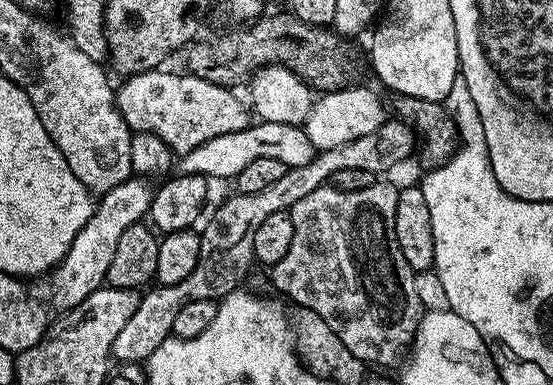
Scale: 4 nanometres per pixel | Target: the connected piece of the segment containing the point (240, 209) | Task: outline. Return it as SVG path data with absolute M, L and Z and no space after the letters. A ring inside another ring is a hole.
M387 118L372 134L353 139L347 145L336 146L335 149L319 151L306 166L287 168L286 173L265 190L256 194L238 192L228 197L211 214L210 221L200 228L200 259L196 261L196 270L192 270L192 274L188 274L184 282L151 287L145 293L147 296L143 295L139 299L132 318L124 322L120 334L116 334L116 342L112 342L113 359L123 364L149 361L157 353L154 351L166 339L171 339L172 322L176 322L176 314L180 314L180 310L183 306L188 306L188 302L220 302L228 294L239 291L243 287L242 279L250 267L255 267L256 264L252 238L256 238L256 230L266 221L268 214L289 210L293 204L300 202L300 198L312 194L312 190L333 181L336 170L372 170L375 174L382 174L389 168L404 163L413 152L415 155L415 133L400 120Z

